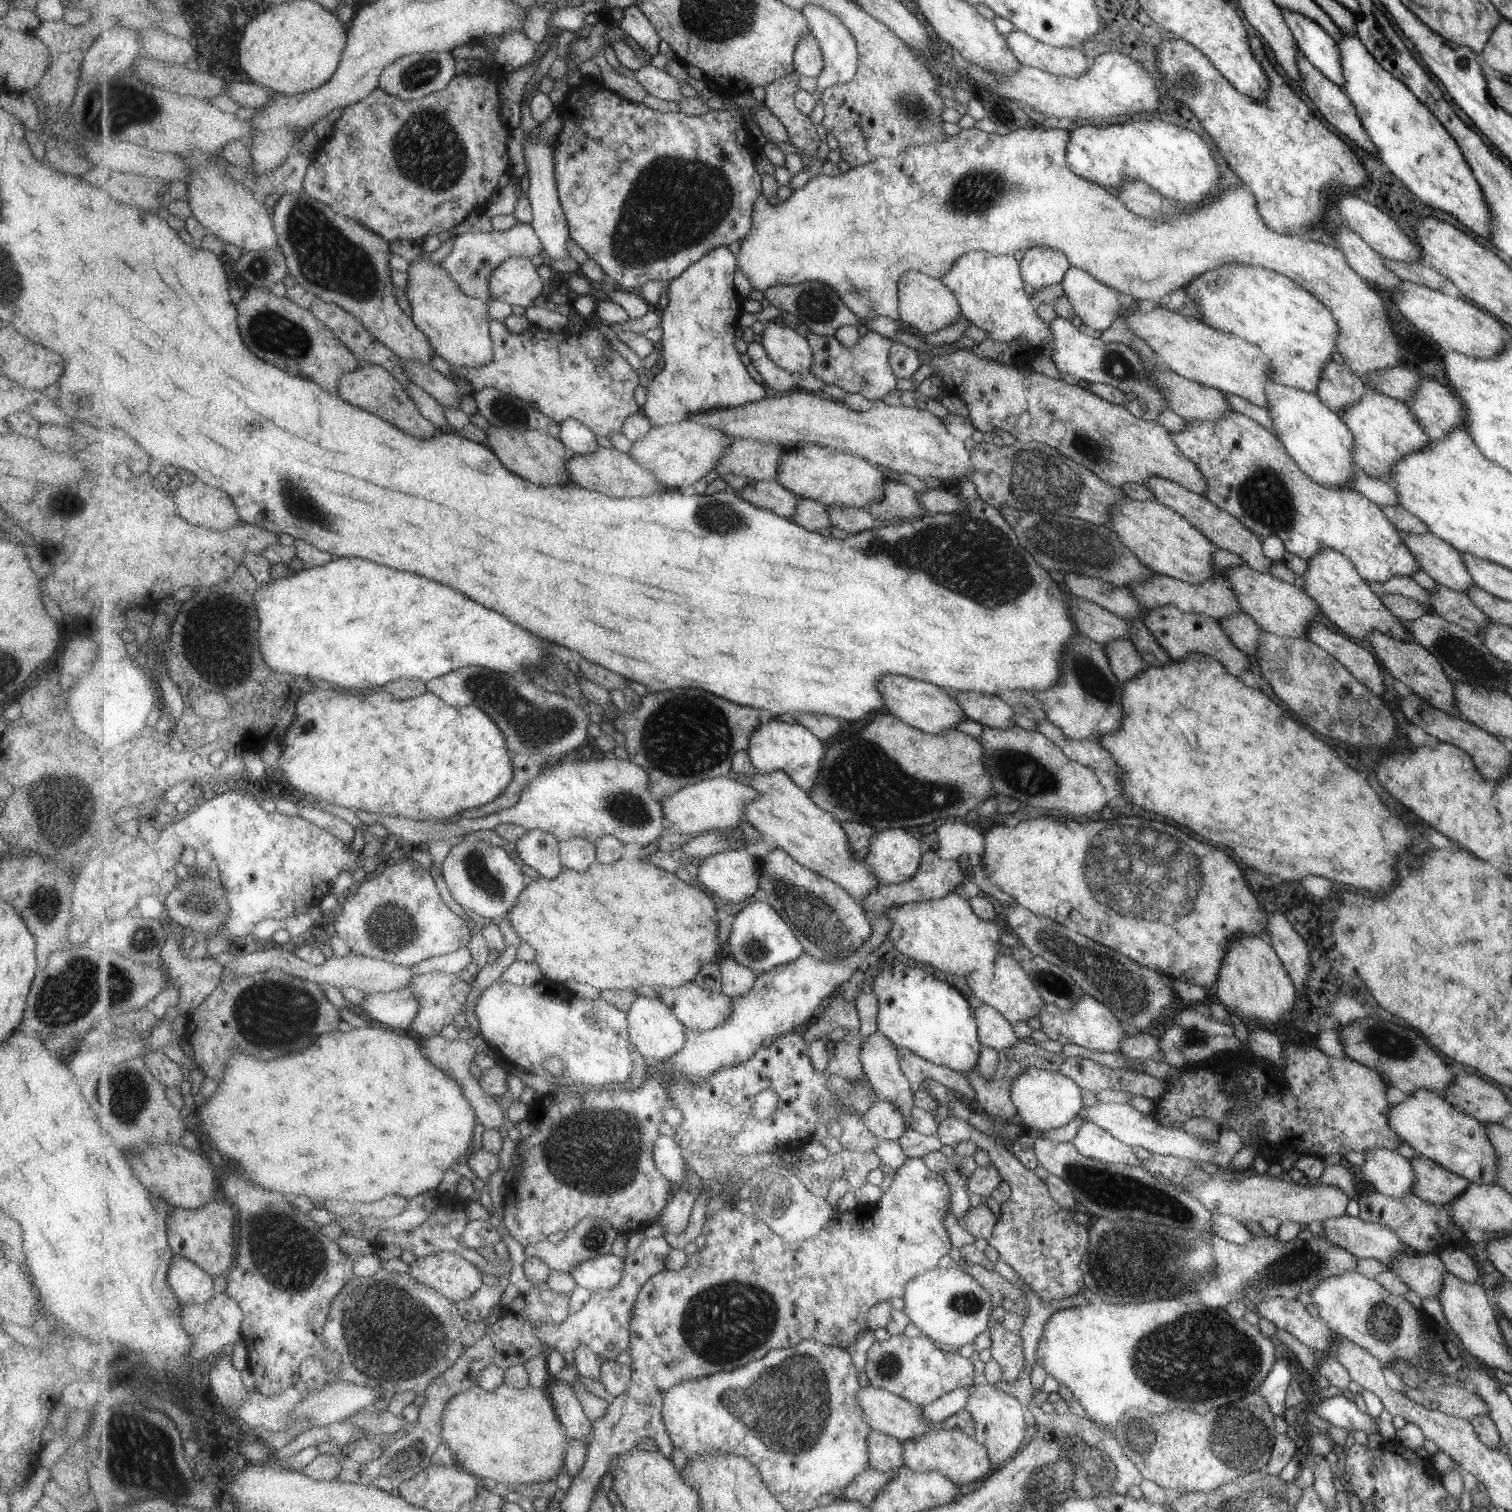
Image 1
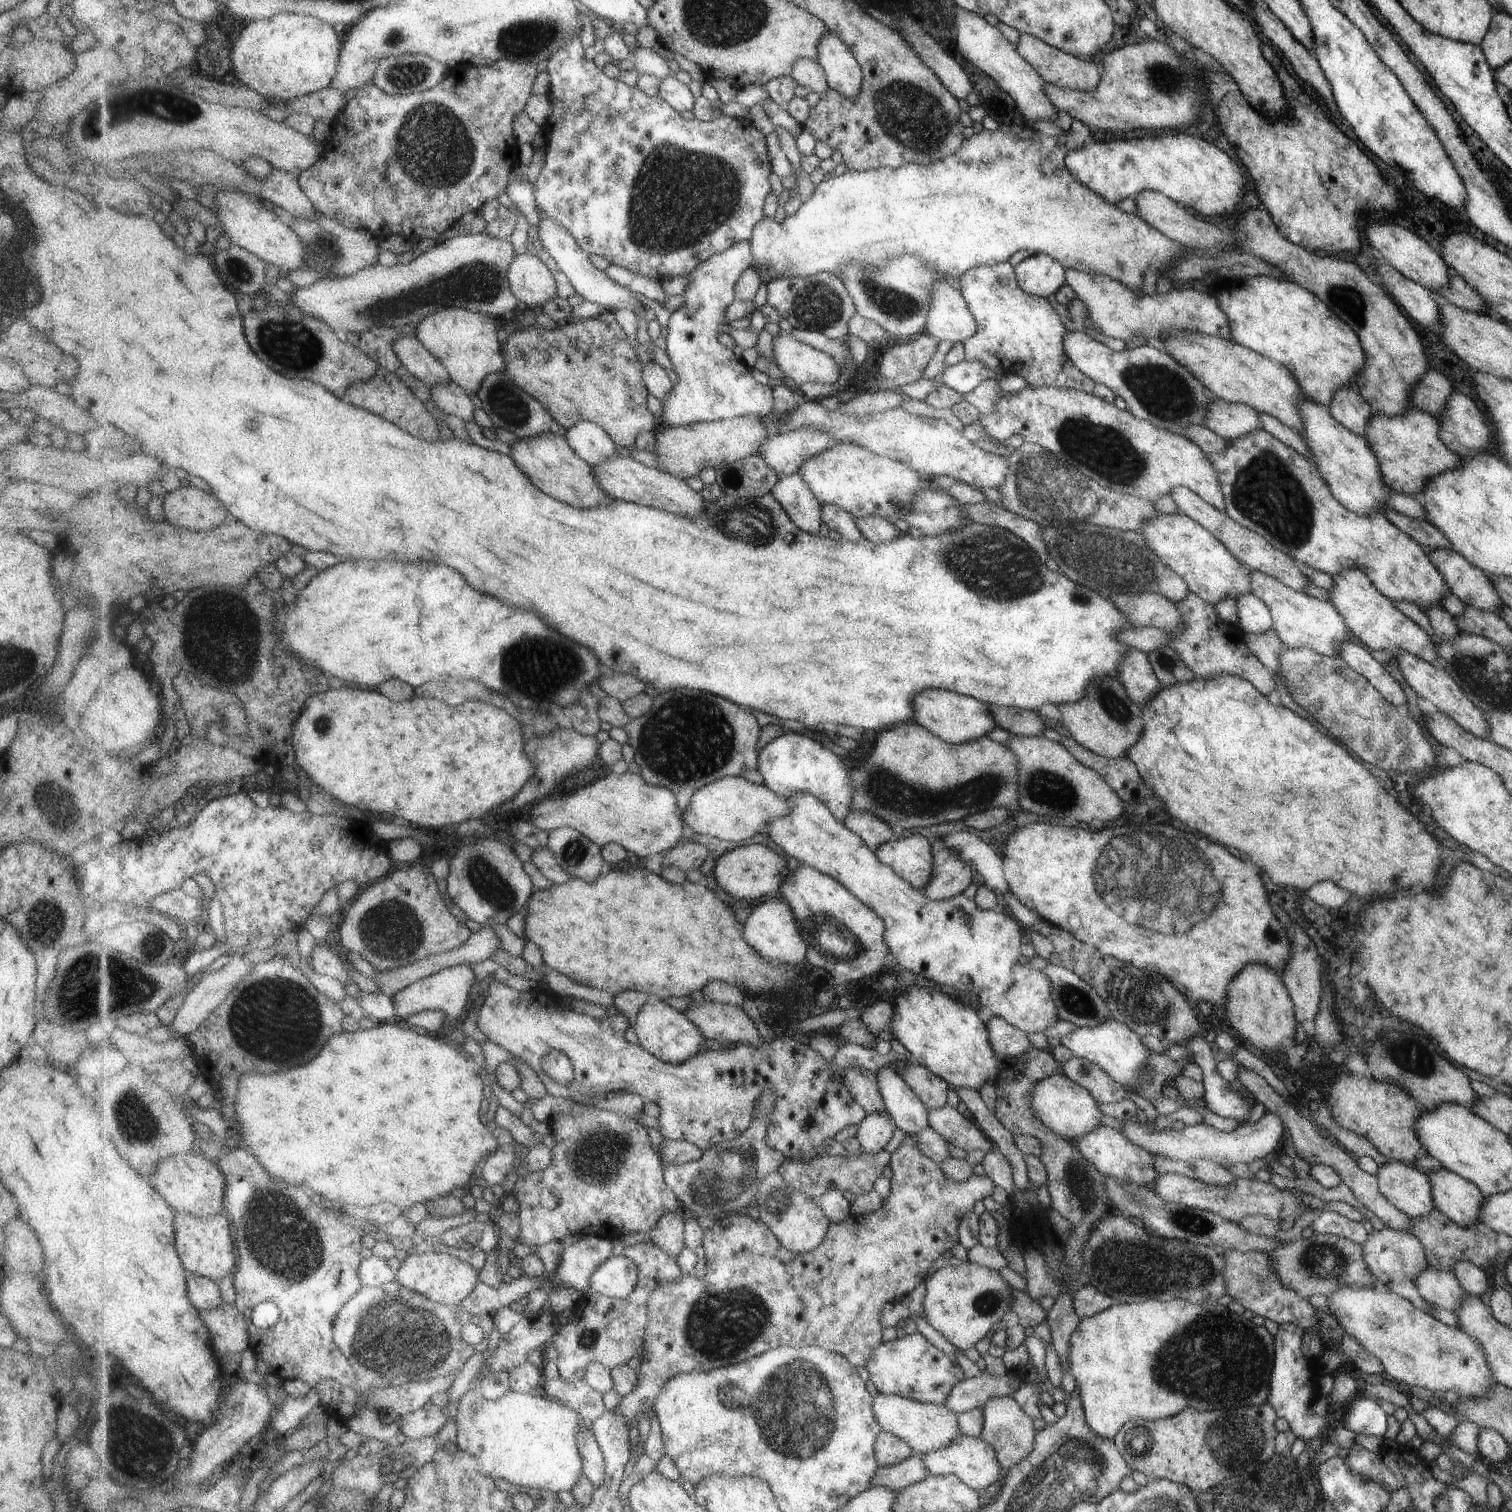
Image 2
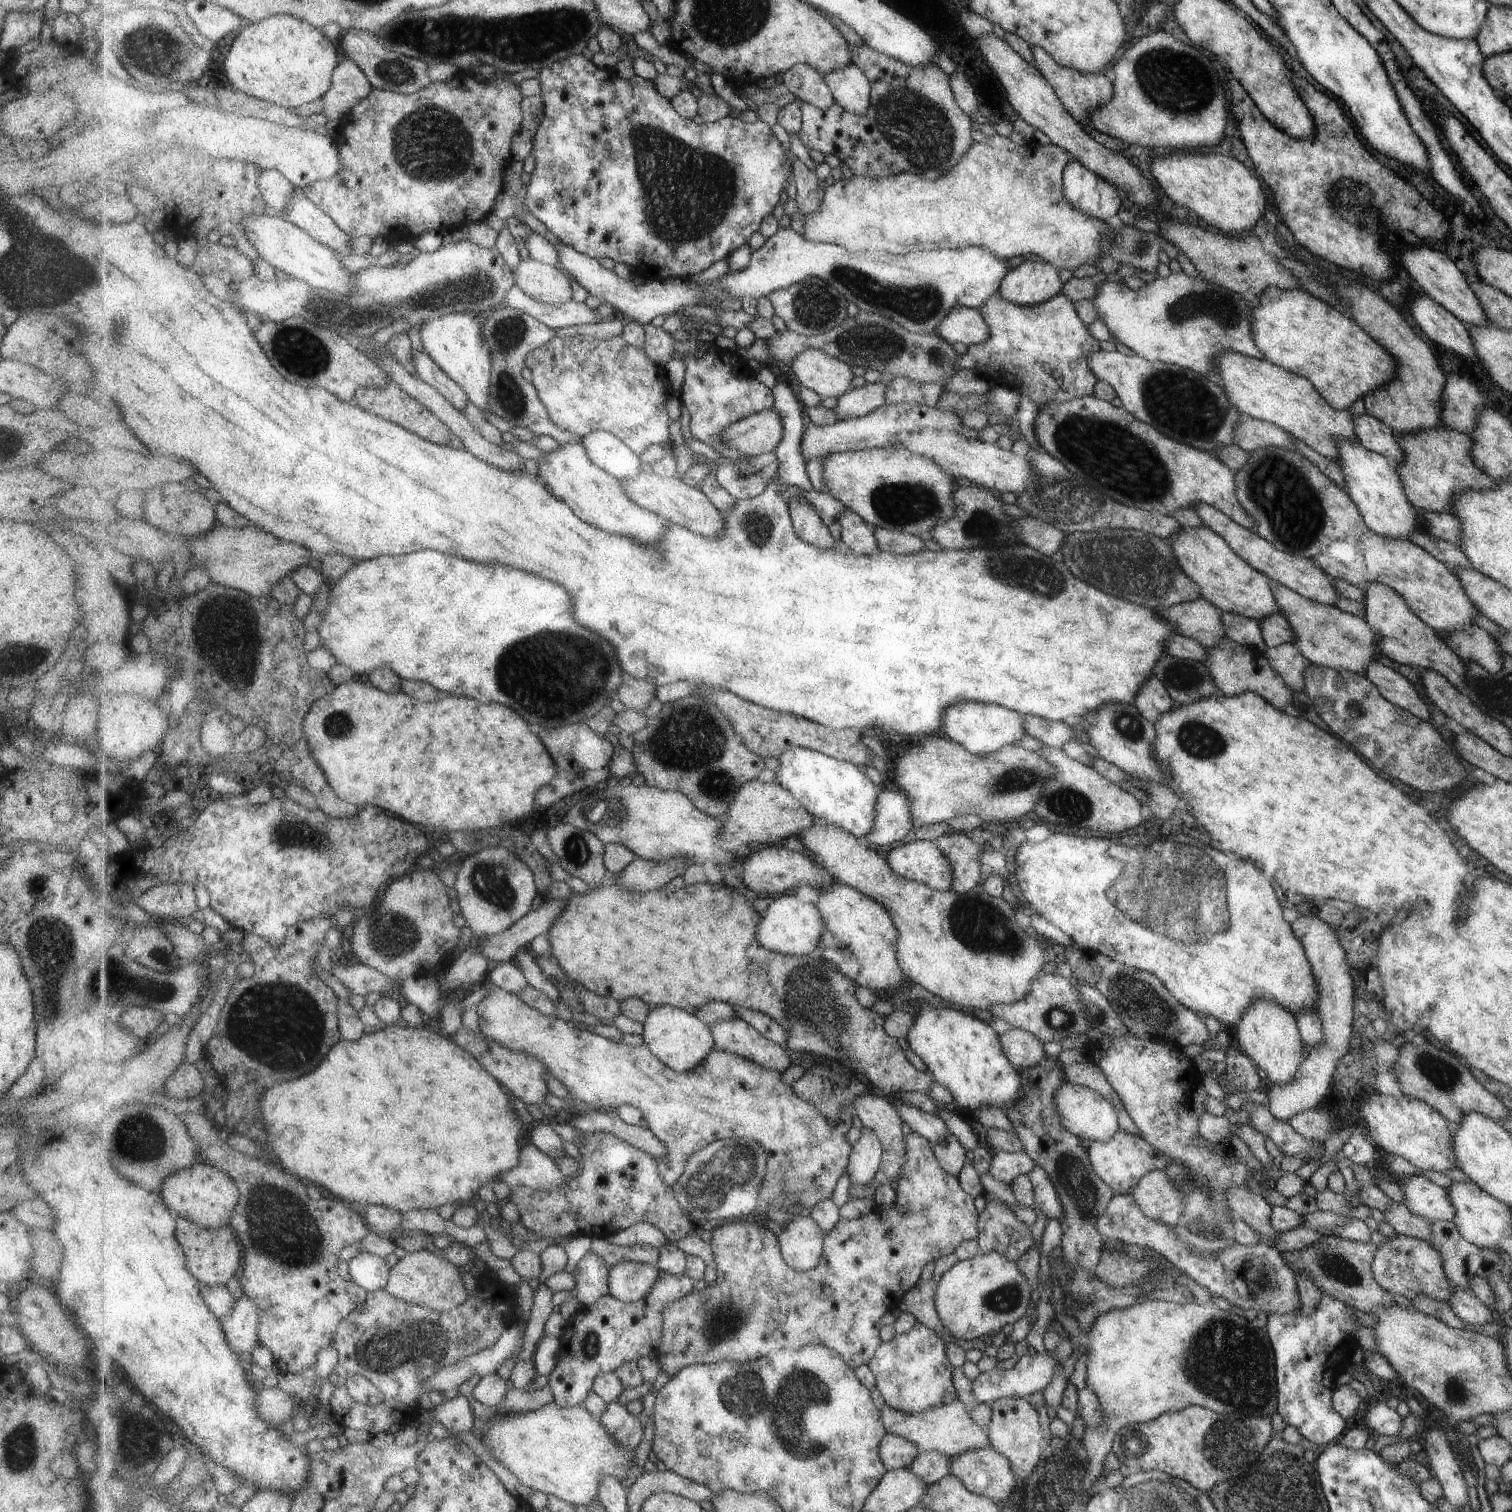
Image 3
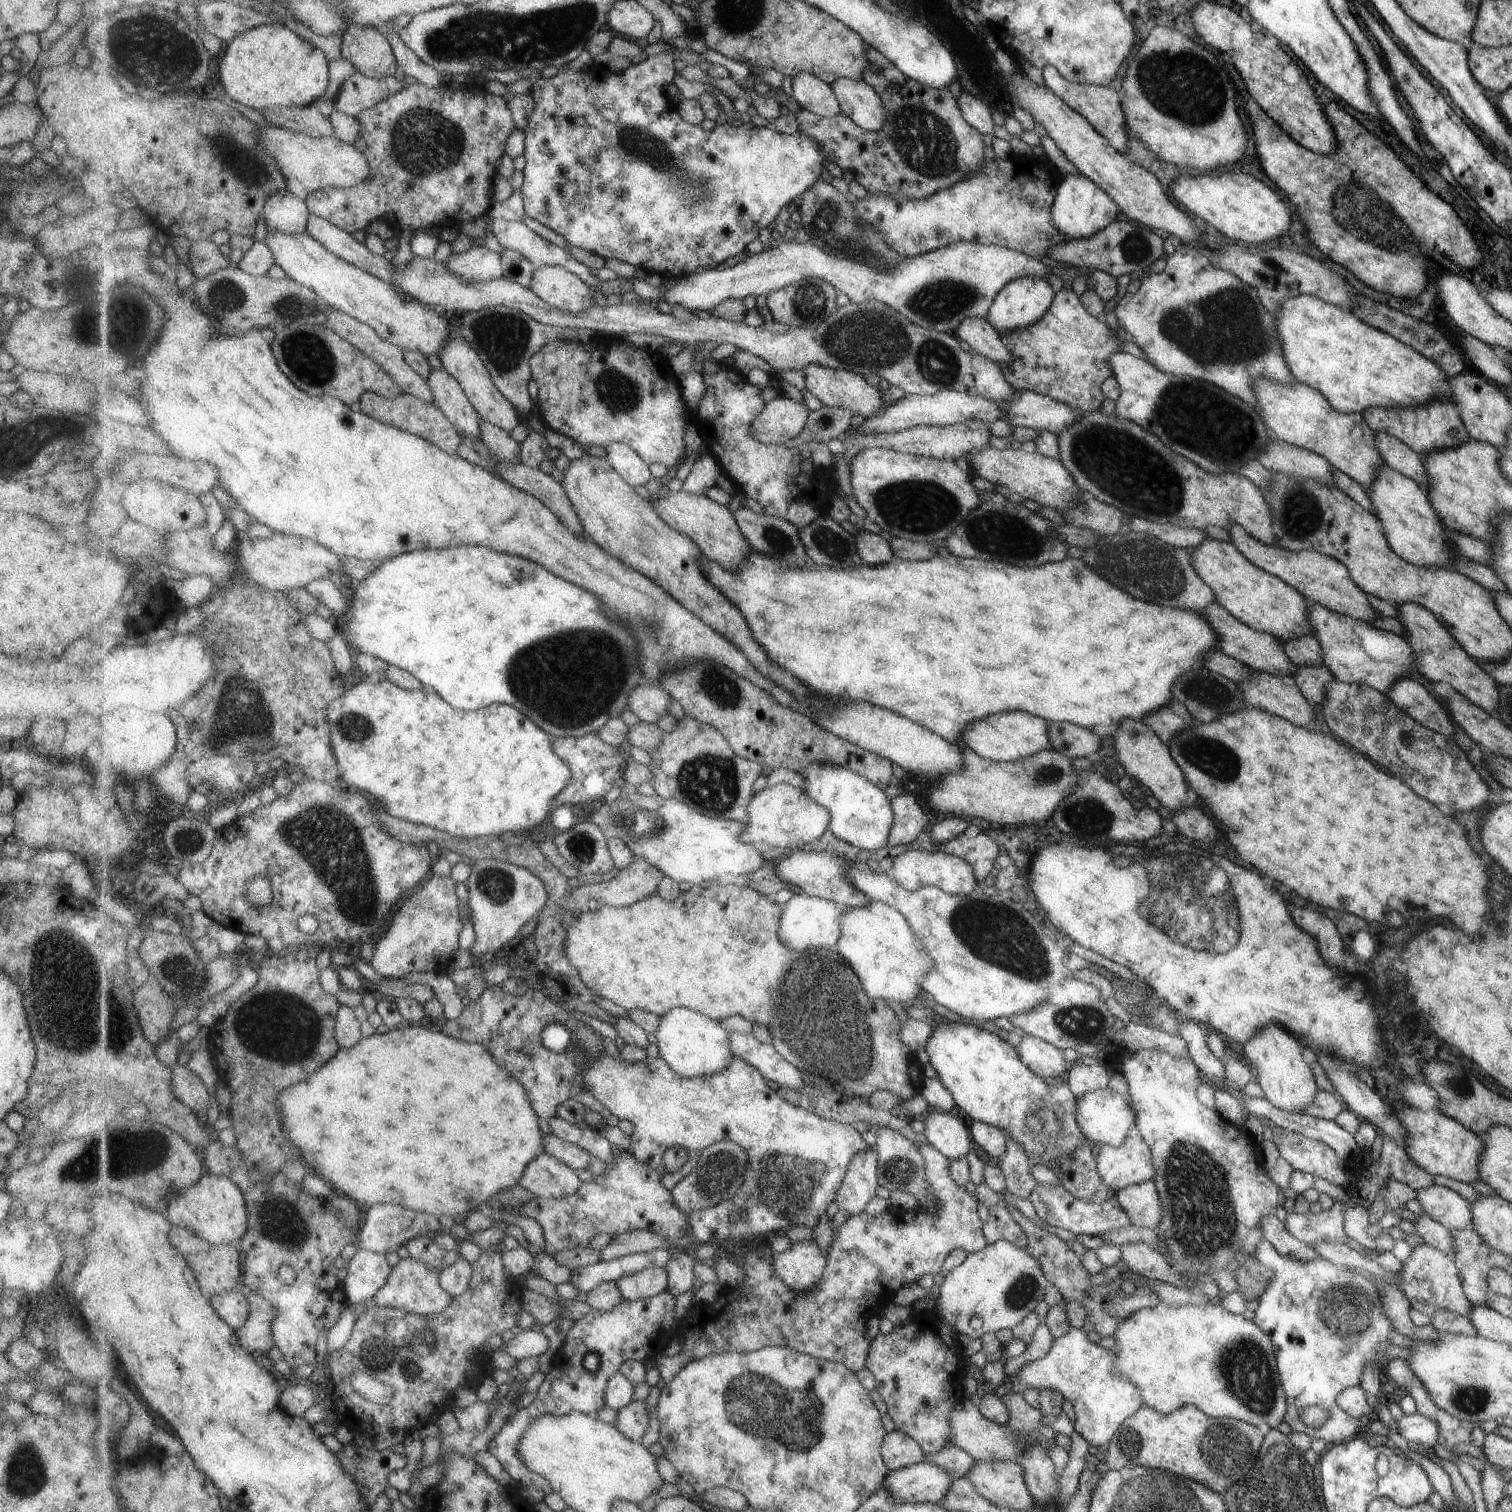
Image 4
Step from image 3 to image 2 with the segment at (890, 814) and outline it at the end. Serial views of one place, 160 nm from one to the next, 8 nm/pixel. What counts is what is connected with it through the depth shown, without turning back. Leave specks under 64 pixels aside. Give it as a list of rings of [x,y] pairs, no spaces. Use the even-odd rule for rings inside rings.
[[[851,810],[844,822],[851,830],[859,833],[875,852],[881,844],[894,839],[891,824],[867,810]]]

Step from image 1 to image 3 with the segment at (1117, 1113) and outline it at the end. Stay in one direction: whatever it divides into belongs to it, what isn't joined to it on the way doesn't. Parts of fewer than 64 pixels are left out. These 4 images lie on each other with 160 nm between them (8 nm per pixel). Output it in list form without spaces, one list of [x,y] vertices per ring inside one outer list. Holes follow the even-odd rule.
[[[1299,916],[1295,922],[1291,922],[1291,928],[1295,928],[1295,936],[1299,936],[1299,942],[1303,944],[1303,948],[1307,948],[1307,960],[1311,960],[1311,968],[1315,968],[1315,988],[1319,988],[1319,996],[1317,1006],[1313,1009],[1321,1020],[1323,1044],[1311,1048],[1299,1064],[1295,1080],[1289,1080],[1287,1084],[1270,1085],[1267,1108],[1275,1120],[1283,1122],[1303,1110],[1313,1110],[1315,1104],[1326,1098],[1329,1085],[1334,1079],[1335,1066],[1349,1047],[1353,1008],[1353,984],[1349,978],[1345,954],[1327,924],[1317,920],[1315,916]]]

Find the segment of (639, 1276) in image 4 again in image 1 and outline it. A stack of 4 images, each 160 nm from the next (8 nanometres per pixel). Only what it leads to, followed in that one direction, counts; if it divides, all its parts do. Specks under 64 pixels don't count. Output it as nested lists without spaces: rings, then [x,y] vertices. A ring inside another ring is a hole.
[[[613,1253],[589,1259],[570,1270],[570,1275],[576,1285],[591,1292],[599,1289],[610,1289],[623,1278],[626,1264],[625,1259]]]

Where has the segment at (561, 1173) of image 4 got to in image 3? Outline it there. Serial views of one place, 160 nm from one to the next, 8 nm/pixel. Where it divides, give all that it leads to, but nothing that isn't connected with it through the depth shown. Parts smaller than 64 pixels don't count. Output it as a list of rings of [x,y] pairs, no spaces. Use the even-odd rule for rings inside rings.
[[[526,1141],[520,1152],[520,1161],[511,1170],[501,1173],[497,1180],[509,1188],[531,1187],[533,1190],[552,1191],[567,1182],[552,1156]]]

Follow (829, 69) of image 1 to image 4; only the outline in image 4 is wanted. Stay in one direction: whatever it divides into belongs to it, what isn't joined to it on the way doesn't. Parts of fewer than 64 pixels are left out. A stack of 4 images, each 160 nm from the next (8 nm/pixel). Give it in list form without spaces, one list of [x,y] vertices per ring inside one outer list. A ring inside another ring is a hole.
[[[842,78],[832,85],[842,114],[865,131],[879,132],[887,122],[887,106],[865,80]]]

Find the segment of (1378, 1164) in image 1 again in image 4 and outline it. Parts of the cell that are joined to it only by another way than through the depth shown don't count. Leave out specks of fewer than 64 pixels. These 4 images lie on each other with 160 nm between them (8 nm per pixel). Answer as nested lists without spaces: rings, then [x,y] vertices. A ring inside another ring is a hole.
[[[1440,1185],[1425,1186],[1415,1191],[1425,1215],[1447,1230],[1463,1230],[1471,1224],[1471,1204],[1457,1192]]]

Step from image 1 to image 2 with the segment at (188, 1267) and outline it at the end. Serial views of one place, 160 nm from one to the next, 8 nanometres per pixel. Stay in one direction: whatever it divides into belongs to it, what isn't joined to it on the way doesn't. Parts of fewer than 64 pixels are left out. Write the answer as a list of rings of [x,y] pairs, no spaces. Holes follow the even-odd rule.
[[[187,1271],[187,1286],[191,1302],[199,1308],[199,1311],[214,1310],[224,1304],[222,1290],[217,1281]]]

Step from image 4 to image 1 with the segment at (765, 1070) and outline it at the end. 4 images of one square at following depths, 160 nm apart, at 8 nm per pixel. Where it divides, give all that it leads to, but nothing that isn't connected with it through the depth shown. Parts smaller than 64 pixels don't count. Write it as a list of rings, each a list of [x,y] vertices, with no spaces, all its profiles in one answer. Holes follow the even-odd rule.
[[[695,981],[676,989],[660,988],[657,994],[687,1028],[711,1030],[723,1024],[732,1013],[730,996],[700,988]]]

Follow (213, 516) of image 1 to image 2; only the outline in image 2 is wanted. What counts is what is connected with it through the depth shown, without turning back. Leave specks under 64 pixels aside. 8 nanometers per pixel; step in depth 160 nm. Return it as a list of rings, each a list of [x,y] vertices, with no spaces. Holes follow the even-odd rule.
[[[188,484],[165,498],[167,518],[177,526],[193,531],[209,531],[227,521],[224,504],[212,494]]]

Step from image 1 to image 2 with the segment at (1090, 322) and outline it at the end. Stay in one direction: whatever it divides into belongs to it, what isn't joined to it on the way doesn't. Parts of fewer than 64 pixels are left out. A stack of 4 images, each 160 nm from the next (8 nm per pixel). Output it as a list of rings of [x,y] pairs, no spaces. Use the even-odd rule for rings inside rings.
[[[1065,270],[1066,284],[1071,286],[1075,297],[1087,306],[1089,320],[1095,324],[1102,335],[1127,342],[1129,338],[1143,338],[1143,344],[1156,344],[1167,332],[1187,330],[1207,336],[1231,339],[1231,328],[1227,316],[1219,308],[1218,301],[1213,294],[1197,292],[1183,284],[1175,284],[1163,294],[1153,292],[1143,294],[1138,298],[1132,294],[1131,288],[1113,280],[1109,276]]]

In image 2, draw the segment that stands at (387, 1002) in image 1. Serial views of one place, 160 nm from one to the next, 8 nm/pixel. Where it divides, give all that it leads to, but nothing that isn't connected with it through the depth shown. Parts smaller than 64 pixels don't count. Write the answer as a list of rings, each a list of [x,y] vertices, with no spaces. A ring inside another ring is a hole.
[[[456,965],[430,978],[419,980],[416,984],[401,990],[394,997],[396,1021],[406,1021],[411,1014],[419,1012],[441,1010],[450,1017],[453,1025],[460,1024],[469,1008],[469,1003],[467,1003],[469,992],[477,980],[480,979],[471,965]]]

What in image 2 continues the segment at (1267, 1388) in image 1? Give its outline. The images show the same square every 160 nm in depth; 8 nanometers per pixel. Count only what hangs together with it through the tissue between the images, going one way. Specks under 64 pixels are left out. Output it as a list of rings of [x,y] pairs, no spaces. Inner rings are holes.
[[[1282,1323],[1277,1327],[1274,1338],[1274,1366],[1270,1375],[1270,1391],[1266,1402],[1274,1409],[1278,1418],[1283,1418],[1289,1425],[1293,1435],[1305,1441],[1319,1438],[1327,1432],[1329,1425],[1327,1414],[1321,1416],[1310,1414],[1308,1411],[1319,1390],[1319,1380],[1325,1376],[1320,1373],[1319,1357],[1305,1358],[1301,1354],[1301,1341],[1304,1331],[1295,1324]]]

